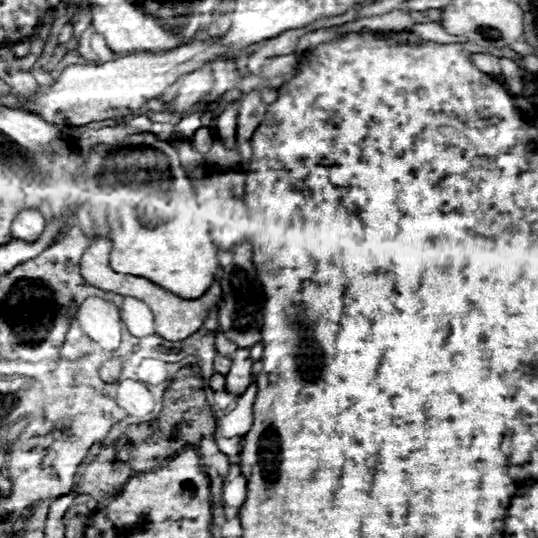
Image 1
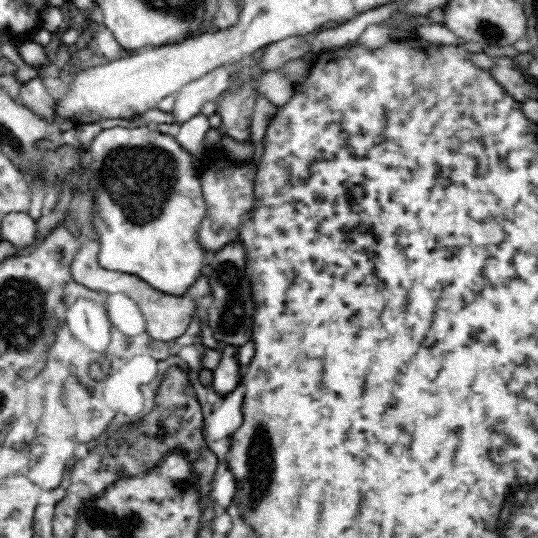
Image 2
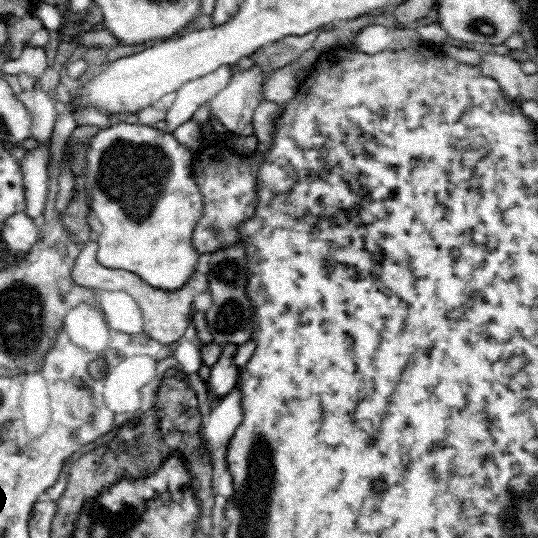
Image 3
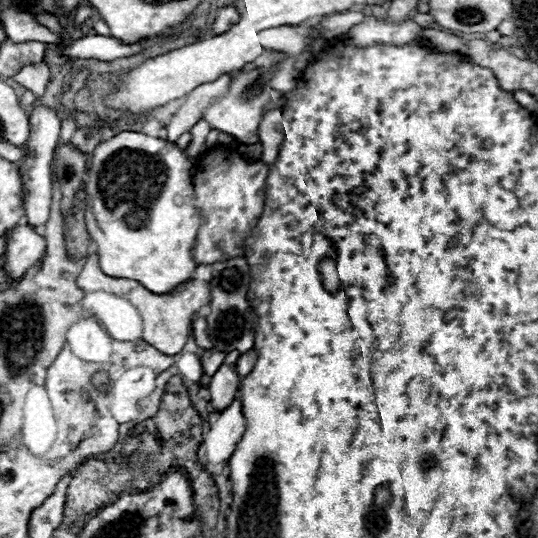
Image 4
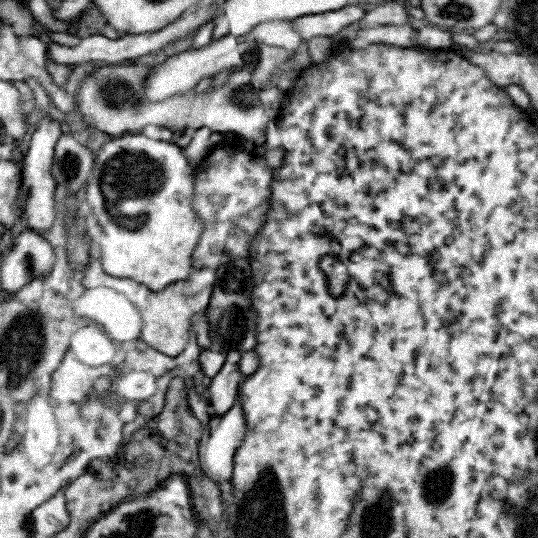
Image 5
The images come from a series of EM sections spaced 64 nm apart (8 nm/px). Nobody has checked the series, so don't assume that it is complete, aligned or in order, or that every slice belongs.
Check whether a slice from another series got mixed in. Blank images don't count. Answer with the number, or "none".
none

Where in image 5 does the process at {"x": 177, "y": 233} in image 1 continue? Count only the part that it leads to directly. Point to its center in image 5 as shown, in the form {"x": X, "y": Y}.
{"x": 141, "y": 190}

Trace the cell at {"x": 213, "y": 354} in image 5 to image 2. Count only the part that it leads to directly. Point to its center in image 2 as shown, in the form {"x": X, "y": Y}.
{"x": 211, "y": 357}

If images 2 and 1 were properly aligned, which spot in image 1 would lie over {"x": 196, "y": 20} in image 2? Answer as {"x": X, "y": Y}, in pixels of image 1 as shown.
{"x": 187, "y": 19}

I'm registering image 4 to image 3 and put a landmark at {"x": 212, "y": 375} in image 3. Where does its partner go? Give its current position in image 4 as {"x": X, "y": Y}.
{"x": 215, "y": 385}

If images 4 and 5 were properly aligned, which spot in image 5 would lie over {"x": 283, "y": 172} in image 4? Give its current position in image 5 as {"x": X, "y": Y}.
{"x": 286, "y": 174}

